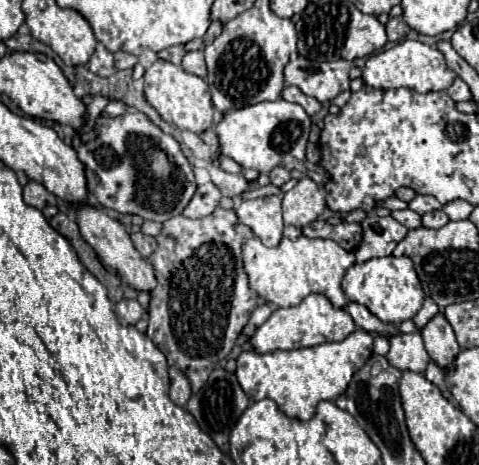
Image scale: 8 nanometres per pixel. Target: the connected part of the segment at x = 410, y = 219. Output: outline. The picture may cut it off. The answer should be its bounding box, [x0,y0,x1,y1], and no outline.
[392,208,422,228]

